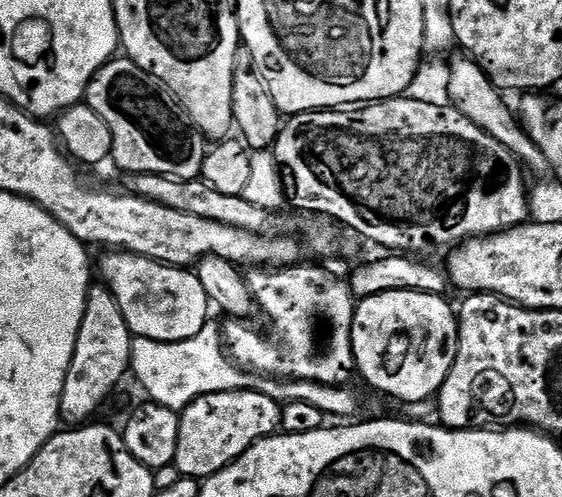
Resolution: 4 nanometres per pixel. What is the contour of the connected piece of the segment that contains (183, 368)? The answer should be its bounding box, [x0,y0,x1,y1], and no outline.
[130,322,360,418]

